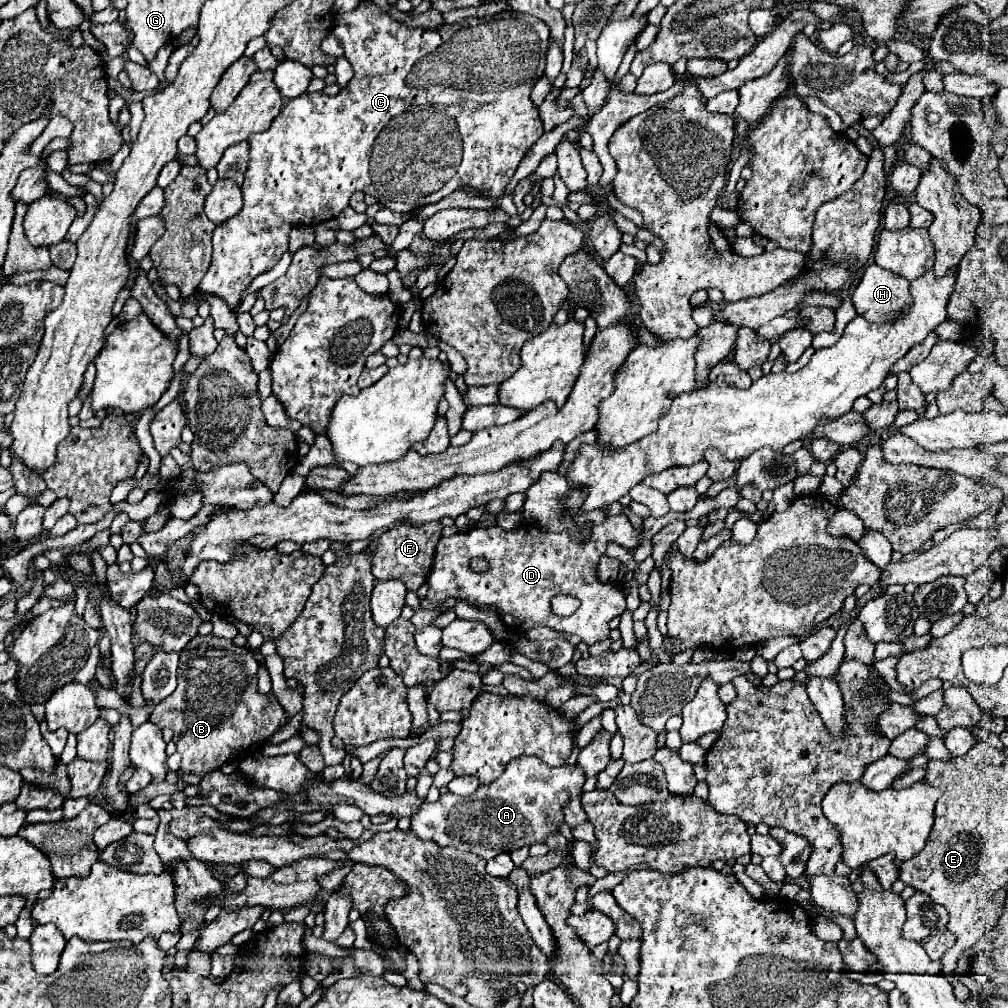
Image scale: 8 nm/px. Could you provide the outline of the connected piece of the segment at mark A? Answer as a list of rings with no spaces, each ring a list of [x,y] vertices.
[[[536,756],[514,758],[512,762],[508,762],[504,774],[496,782],[492,782],[488,786],[480,786],[470,796],[458,796],[458,794],[446,792],[434,804],[424,802],[420,806],[420,810],[410,816],[410,822],[412,822],[410,830],[424,840],[434,840],[440,846],[454,846],[456,850],[472,852],[472,854],[488,860],[500,852],[512,852],[514,848],[532,846],[536,842],[544,844],[550,834],[560,832],[558,828],[560,828],[560,824],[564,824],[564,804],[582,794],[584,782],[586,782],[584,770],[580,770],[578,764],[574,764],[574,766],[564,764],[560,768],[554,768],[554,766],[540,762],[540,758],[536,758]]]

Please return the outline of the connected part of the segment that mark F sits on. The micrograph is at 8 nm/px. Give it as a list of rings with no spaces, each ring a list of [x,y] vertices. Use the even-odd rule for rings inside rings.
[[[428,522],[424,526],[394,526],[388,532],[384,532],[380,538],[372,540],[366,552],[372,556],[374,578],[376,580],[396,578],[402,580],[408,590],[418,590],[428,580],[440,532],[442,532],[440,522]]]

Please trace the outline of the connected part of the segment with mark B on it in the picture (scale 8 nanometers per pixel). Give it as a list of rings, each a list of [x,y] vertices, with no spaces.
[[[194,636],[180,652],[178,688],[160,702],[150,720],[160,728],[174,730],[174,742],[182,756],[180,770],[184,774],[202,776],[220,768],[228,760],[240,760],[260,750],[266,740],[286,726],[288,714],[274,692],[260,694],[256,686],[258,662],[246,648],[238,648],[232,640]]]

